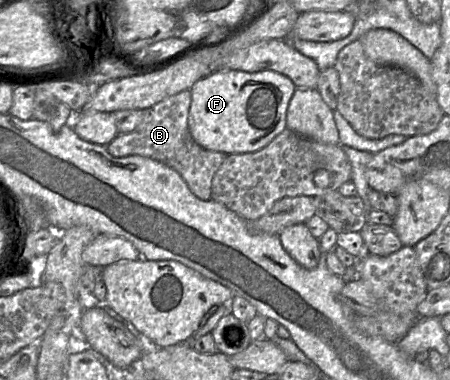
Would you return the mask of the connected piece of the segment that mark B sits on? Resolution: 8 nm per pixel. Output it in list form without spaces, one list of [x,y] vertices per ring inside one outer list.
[[[188,89],[167,97],[150,108],[143,109],[142,122],[130,133],[118,133],[106,148],[114,157],[140,155],[166,164],[182,177],[197,198],[209,201],[212,180],[227,155],[206,150],[194,141],[187,122],[190,104],[191,92]]]

